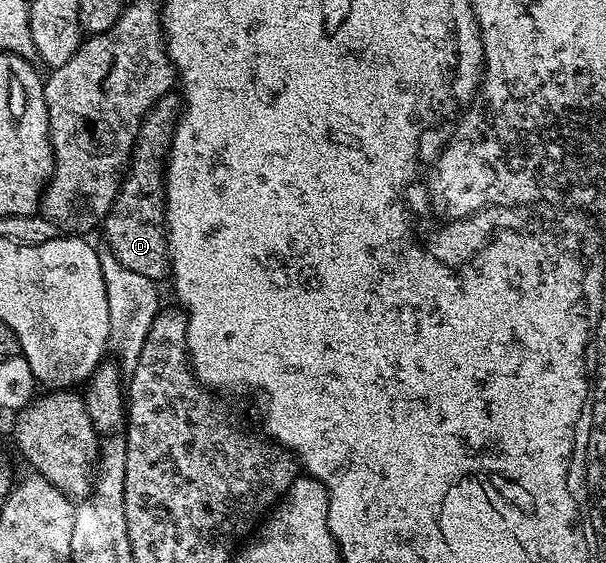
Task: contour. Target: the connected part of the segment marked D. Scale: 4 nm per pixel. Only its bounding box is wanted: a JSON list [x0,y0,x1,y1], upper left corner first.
[103,91,182,282]

